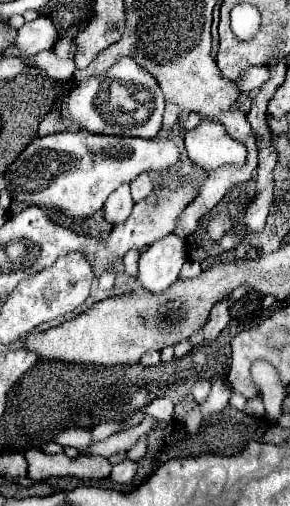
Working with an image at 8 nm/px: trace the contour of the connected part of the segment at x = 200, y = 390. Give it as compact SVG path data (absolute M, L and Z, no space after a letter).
M197 381L197 383L191 387L191 395L195 397L197 403L203 403L203 401L207 399L209 391L211 391L211 383L209 383L209 381Z

